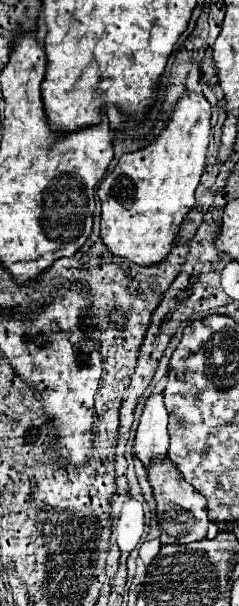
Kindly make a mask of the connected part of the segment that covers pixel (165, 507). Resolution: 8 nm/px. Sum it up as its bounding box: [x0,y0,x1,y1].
[148,456,208,544]

